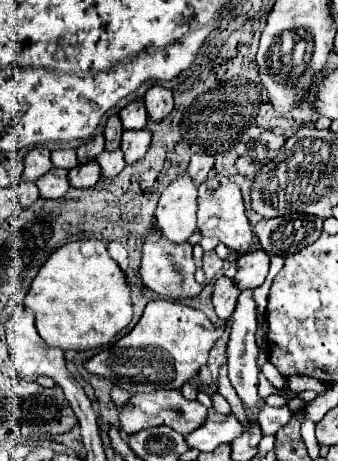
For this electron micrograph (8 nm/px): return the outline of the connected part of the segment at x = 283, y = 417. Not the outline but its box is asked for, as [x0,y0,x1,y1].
[257,404,290,436]

